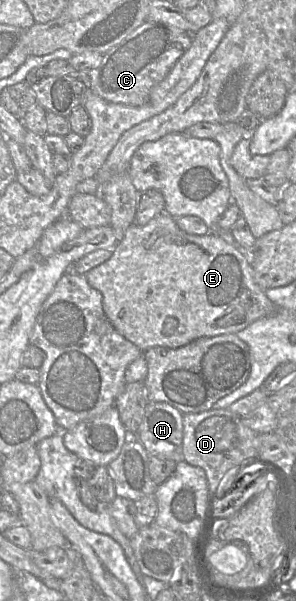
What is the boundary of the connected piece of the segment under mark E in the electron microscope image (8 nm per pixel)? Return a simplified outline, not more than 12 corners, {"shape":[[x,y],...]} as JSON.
{"shape":[[158,214],[86,272],[143,352],[278,306],[246,252]]}

